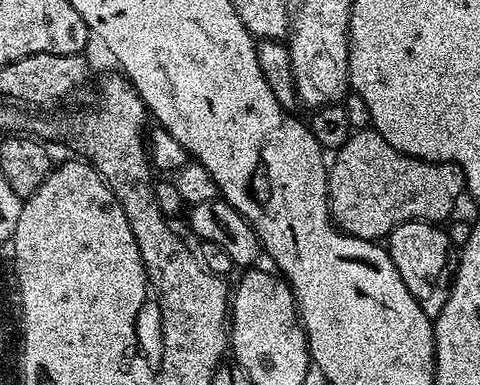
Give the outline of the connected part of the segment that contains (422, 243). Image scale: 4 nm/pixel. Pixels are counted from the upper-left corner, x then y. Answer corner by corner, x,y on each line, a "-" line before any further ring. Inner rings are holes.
413,221
398,225
387,236
386,250
394,261
394,269
398,269
398,277
406,281
406,289
420,302
422,313
429,317
440,314
444,302
448,300
450,290
450,263
448,258
453,258
454,248
448,240
448,232
443,226
427,221

